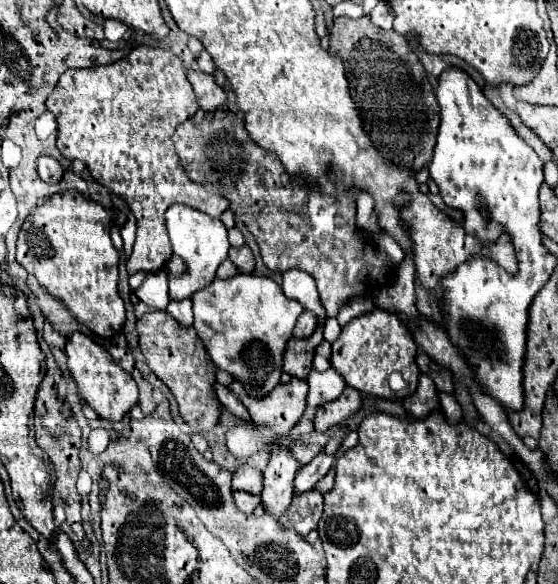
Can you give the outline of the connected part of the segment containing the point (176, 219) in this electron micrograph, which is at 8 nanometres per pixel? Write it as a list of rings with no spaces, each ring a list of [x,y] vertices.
[[[171,205],[165,213],[165,221],[173,253],[185,261],[185,273],[181,277],[169,277],[169,297],[173,301],[189,299],[195,291],[207,287],[215,279],[217,267],[227,259],[227,251],[231,247],[227,229],[221,219],[213,219],[187,205]]]

